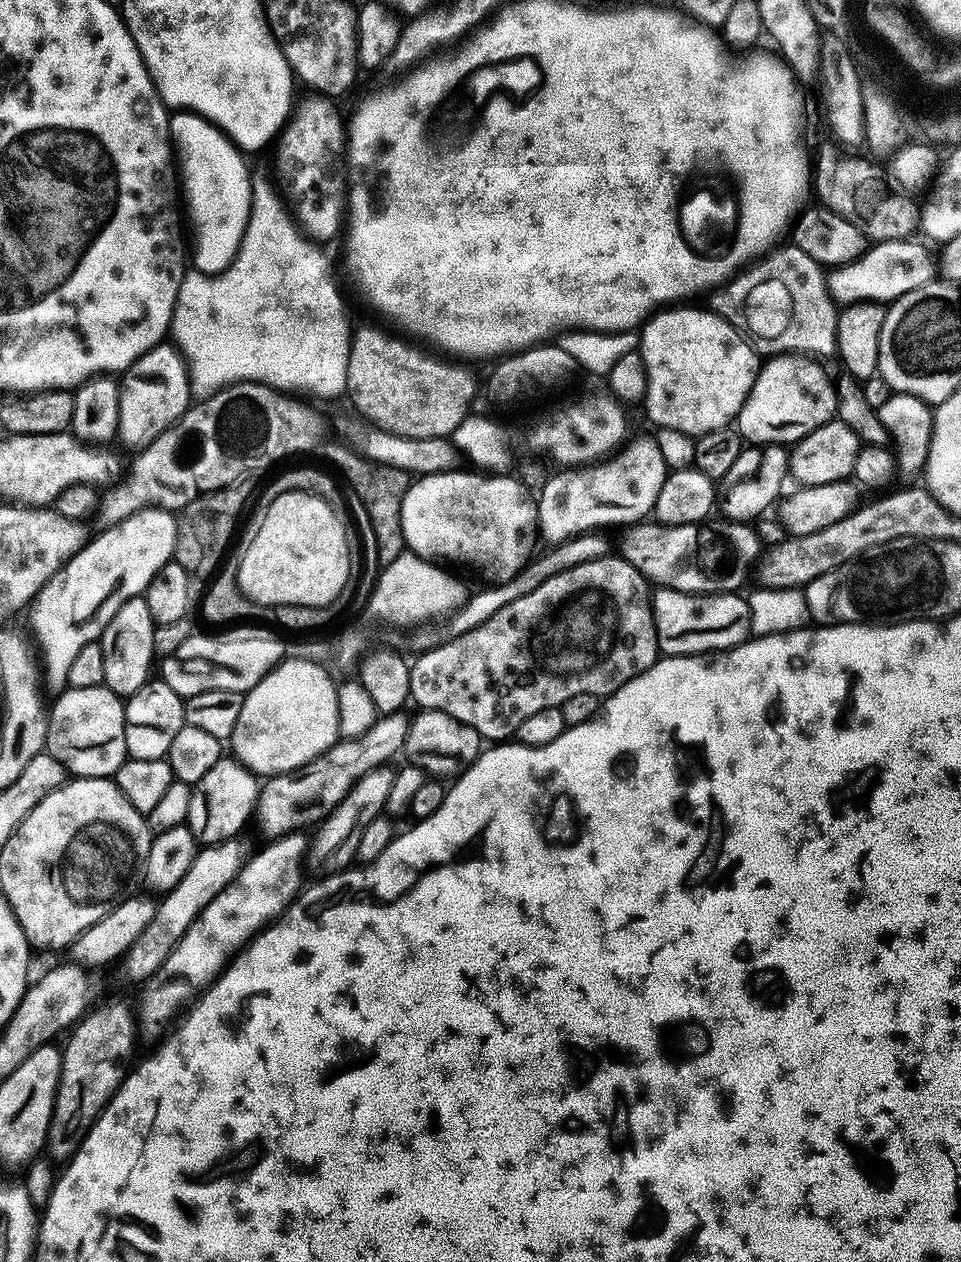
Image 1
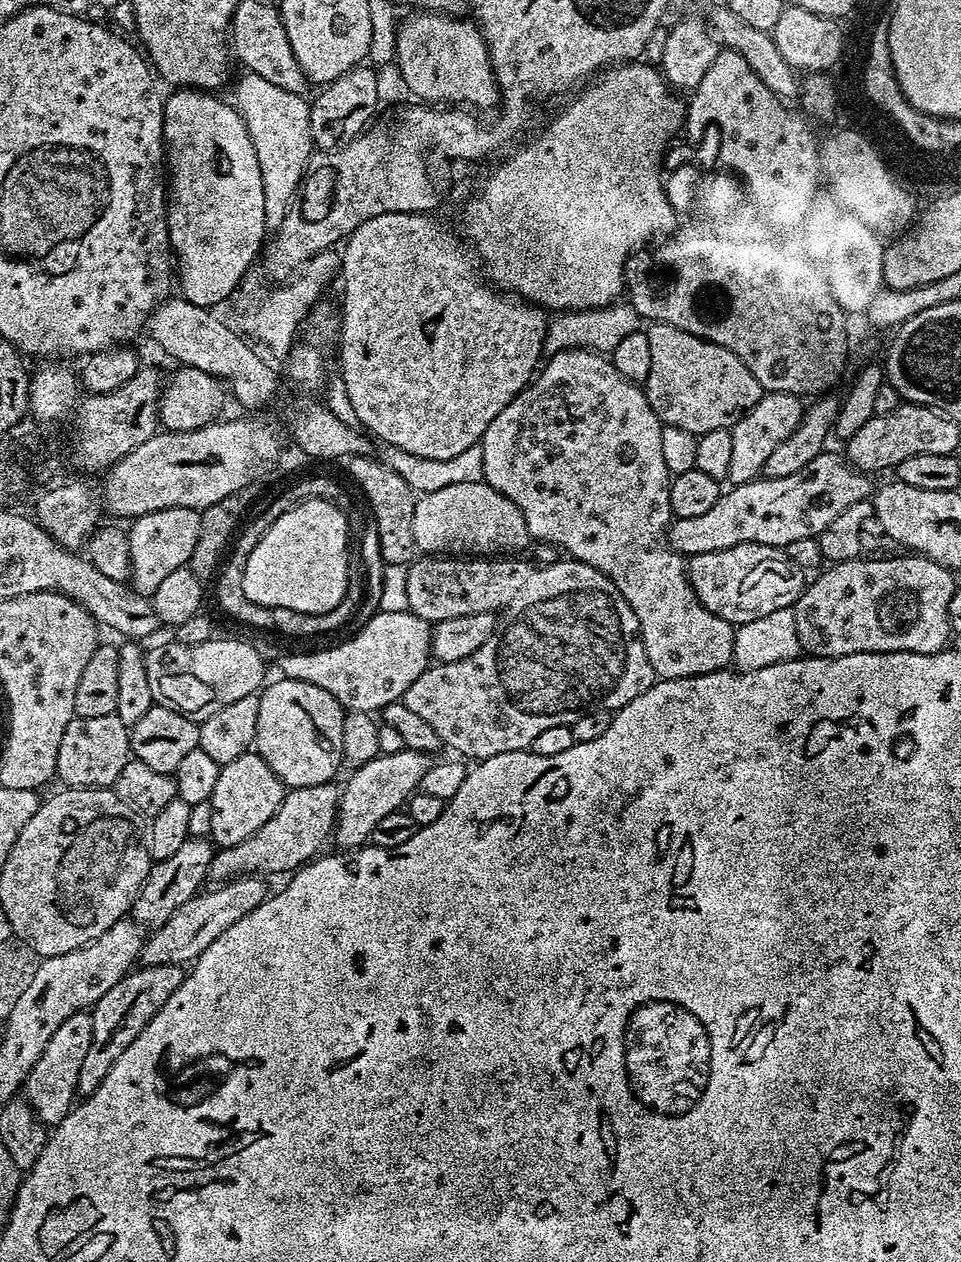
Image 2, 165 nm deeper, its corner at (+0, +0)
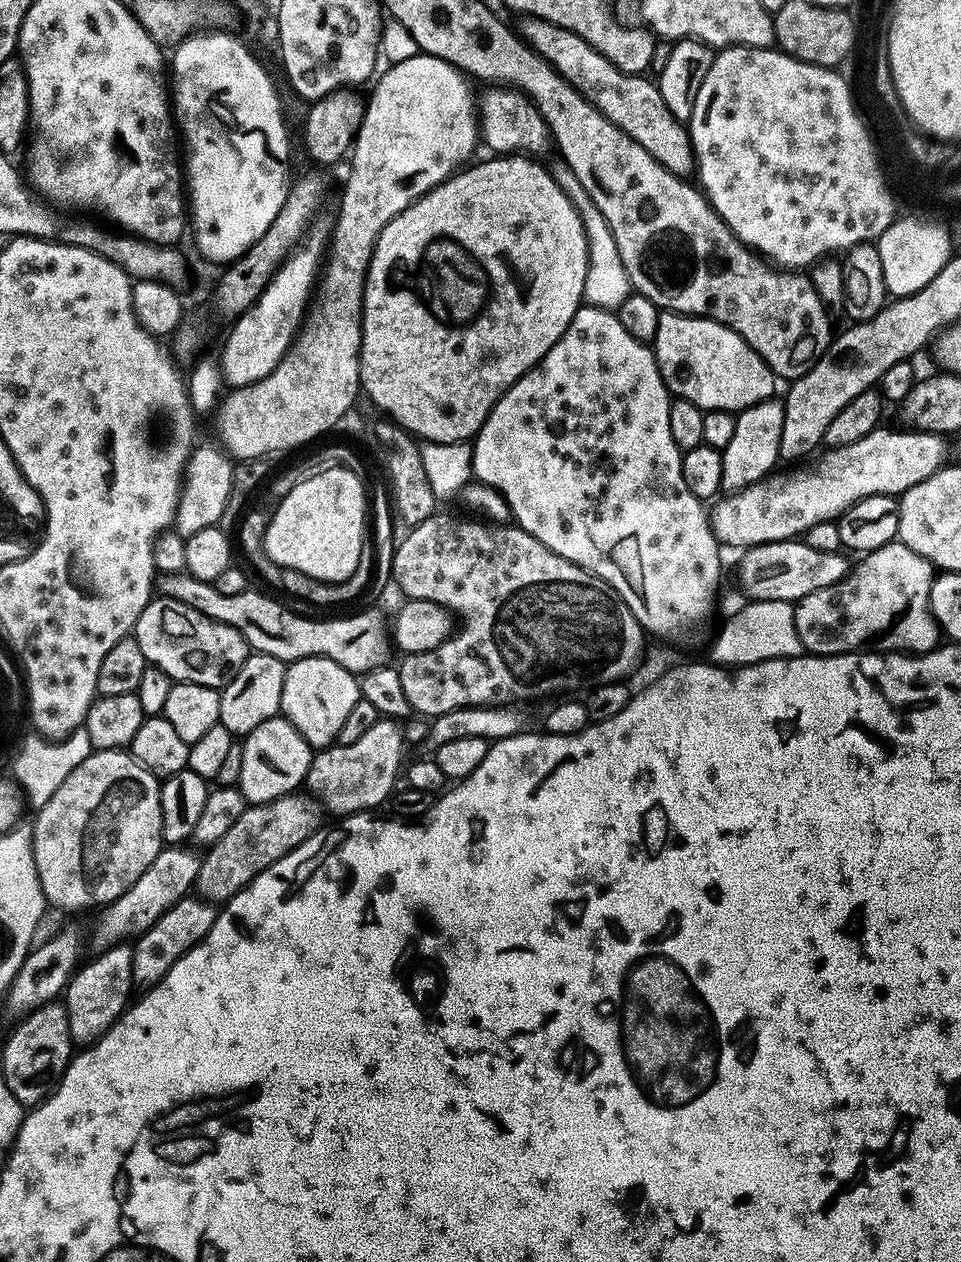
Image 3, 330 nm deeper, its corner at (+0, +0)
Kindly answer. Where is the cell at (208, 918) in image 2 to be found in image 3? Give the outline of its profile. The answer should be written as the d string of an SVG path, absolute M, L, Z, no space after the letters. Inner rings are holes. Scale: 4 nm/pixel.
M289 794L265 804L245 807L243 814L233 819L230 830L226 830L226 834L222 834L222 838L218 838L218 842L202 856L195 891L200 891L197 893L209 902L226 902L231 896L238 895L258 874L306 842L306 838L321 831L319 799L308 794L300 795Z

